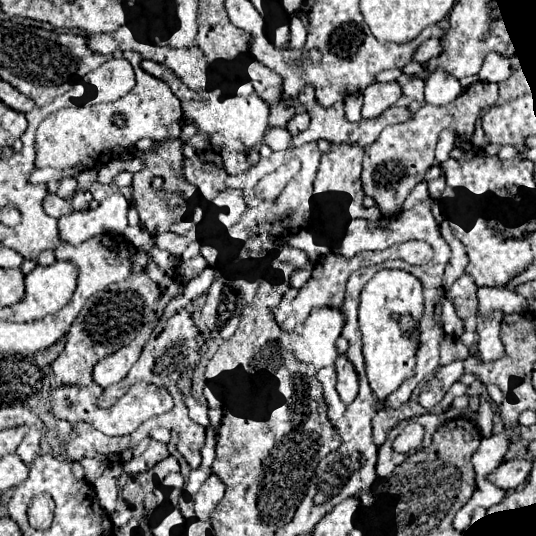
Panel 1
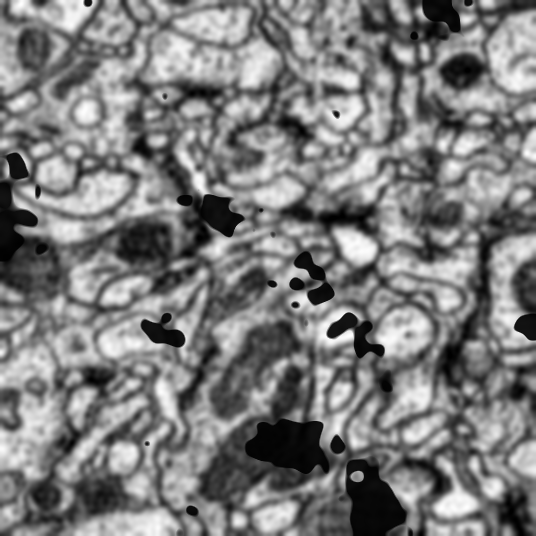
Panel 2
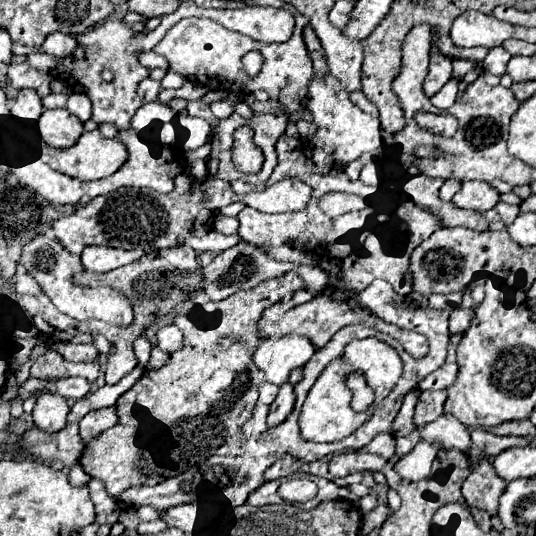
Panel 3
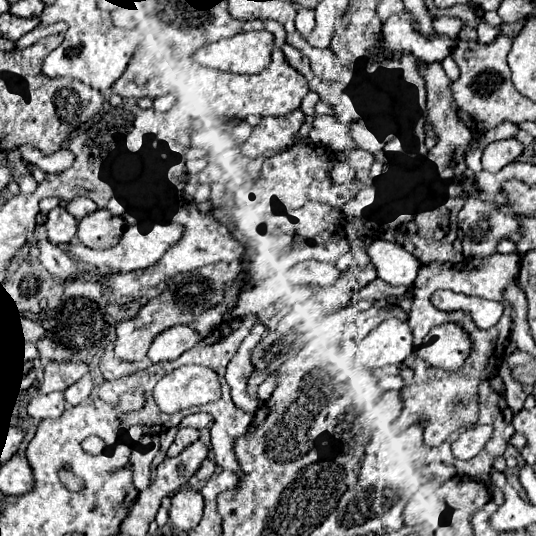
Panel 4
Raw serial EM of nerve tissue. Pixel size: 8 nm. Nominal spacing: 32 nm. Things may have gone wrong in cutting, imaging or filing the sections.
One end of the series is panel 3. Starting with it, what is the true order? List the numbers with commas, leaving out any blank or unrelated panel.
3, 1, 2, 4

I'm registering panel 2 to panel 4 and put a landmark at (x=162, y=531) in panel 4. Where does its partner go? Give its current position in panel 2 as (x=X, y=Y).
(x=98, y=478)

